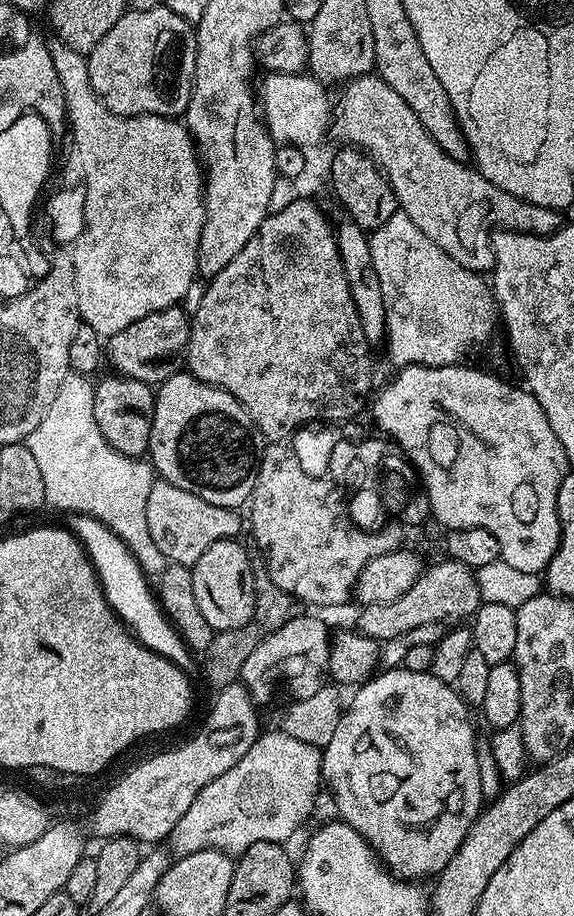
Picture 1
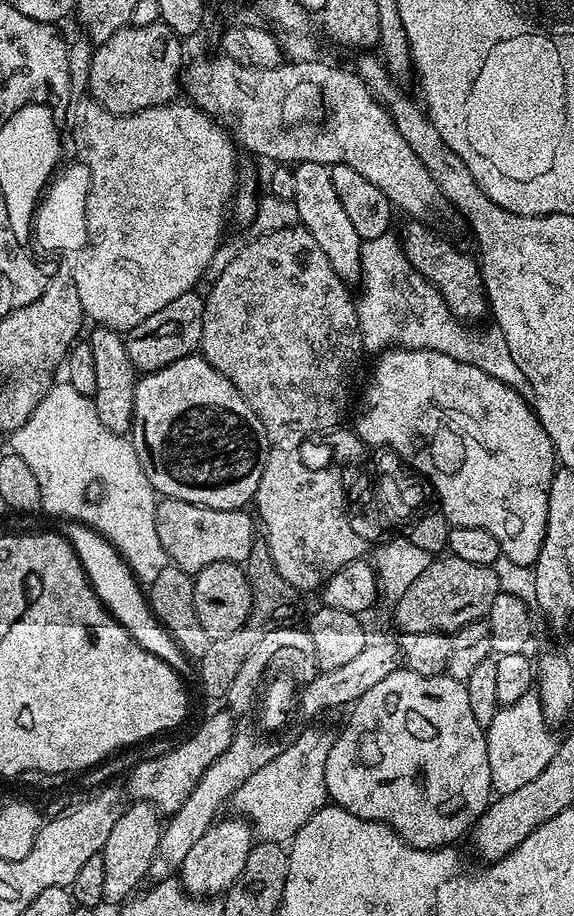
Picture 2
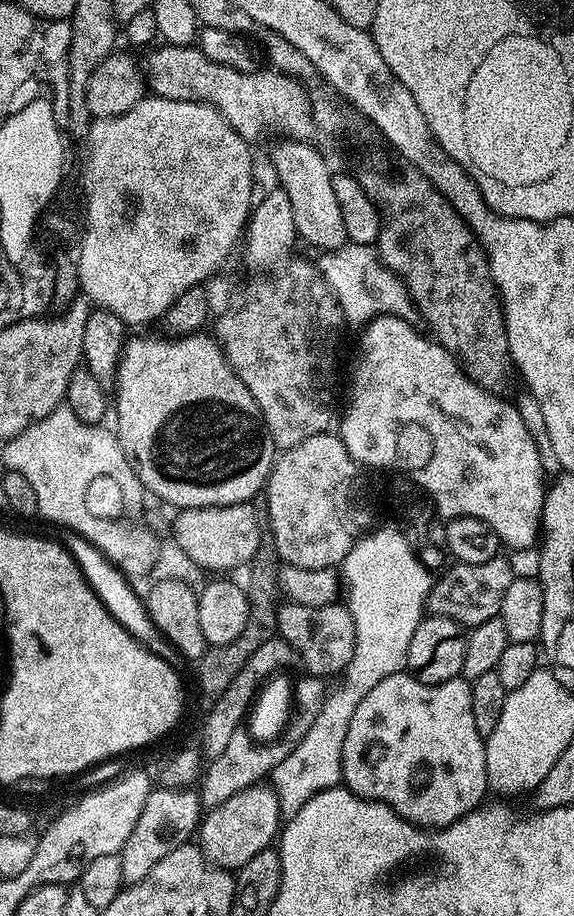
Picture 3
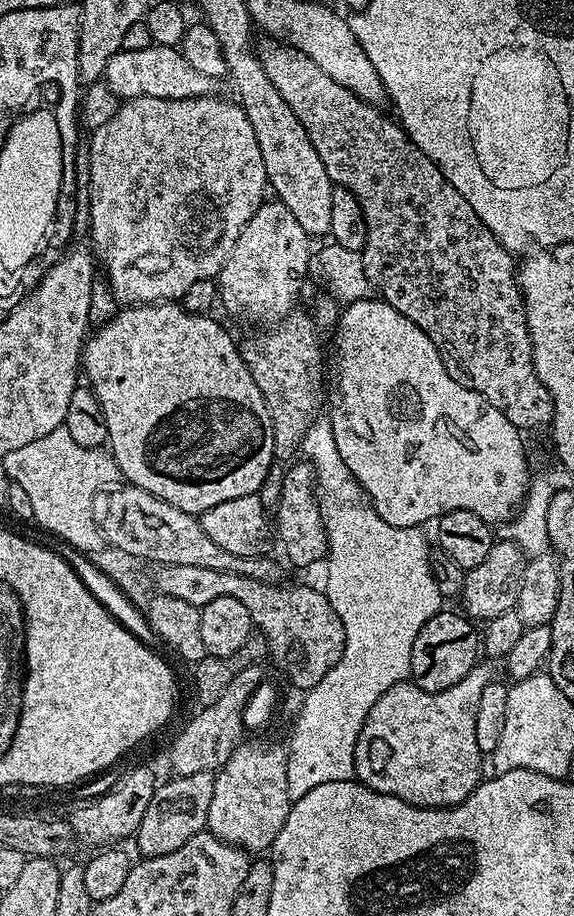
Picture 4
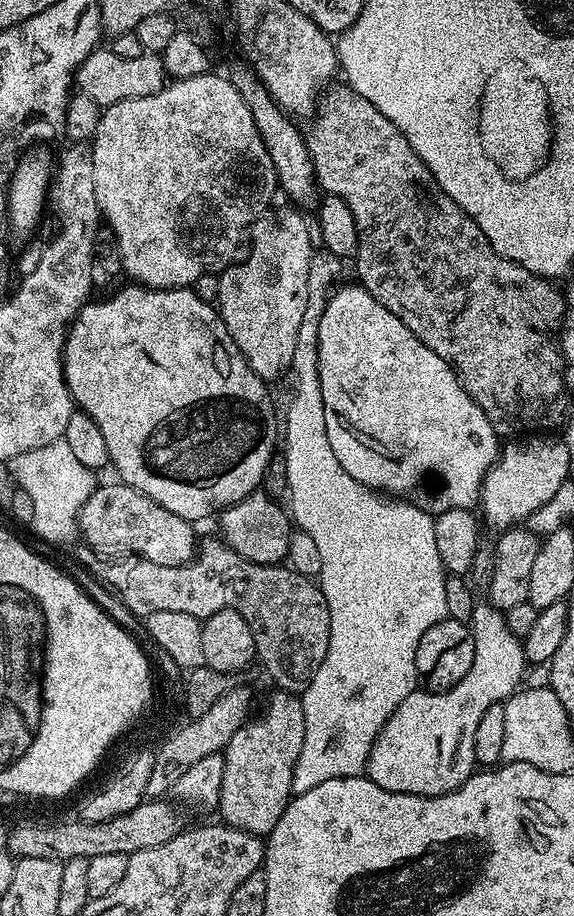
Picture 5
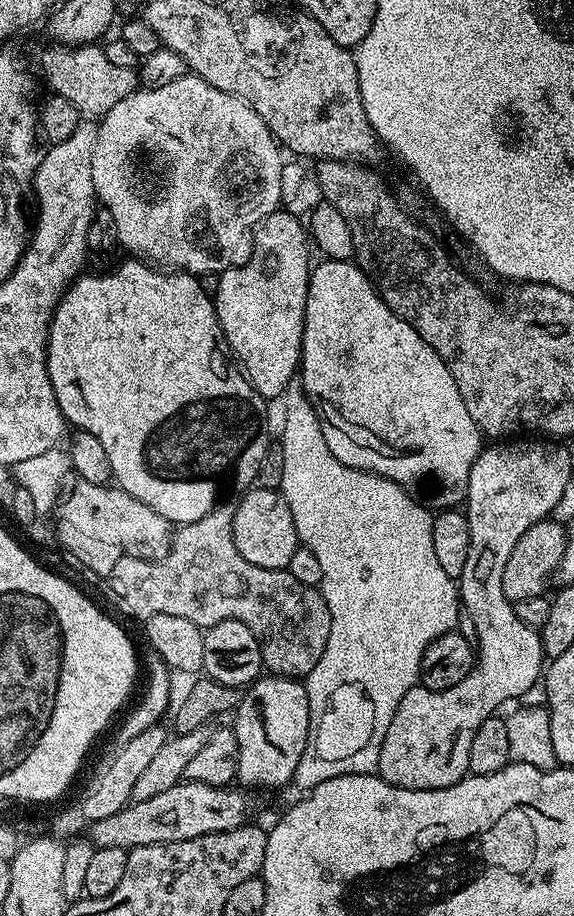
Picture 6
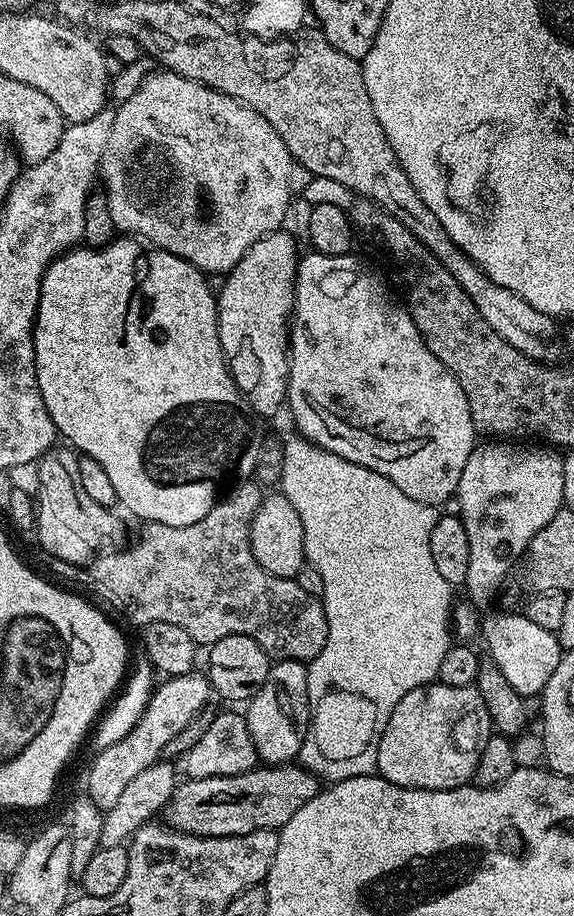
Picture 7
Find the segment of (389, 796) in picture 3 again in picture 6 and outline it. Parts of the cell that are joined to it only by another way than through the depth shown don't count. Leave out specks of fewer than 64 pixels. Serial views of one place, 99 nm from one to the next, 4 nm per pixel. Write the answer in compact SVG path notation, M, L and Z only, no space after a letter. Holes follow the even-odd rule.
M473 672L466 674L466 678L458 682L458 686L450 686L446 690L435 692L423 686L411 688L406 698L398 702L398 710L390 722L390 730L386 730L378 774L388 784L406 790L438 790L454 786L469 775L470 742L474 742L474 730L478 730L486 717L496 711L492 686L478 686L478 676Z

